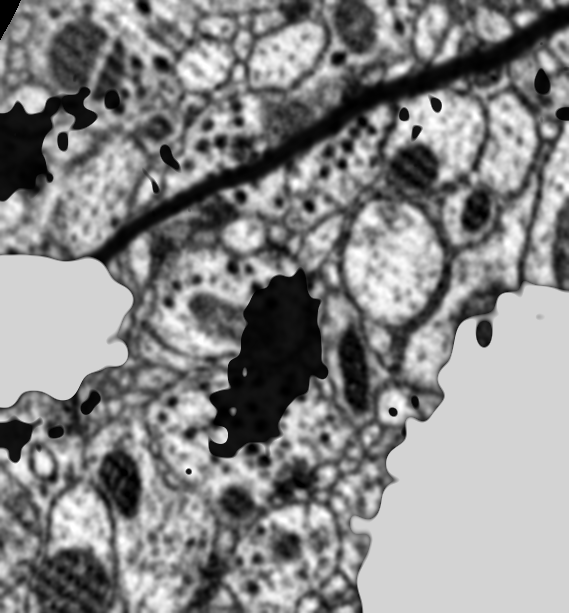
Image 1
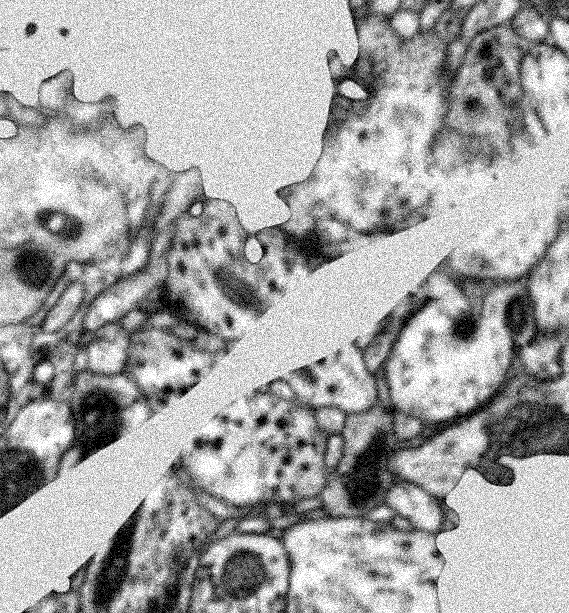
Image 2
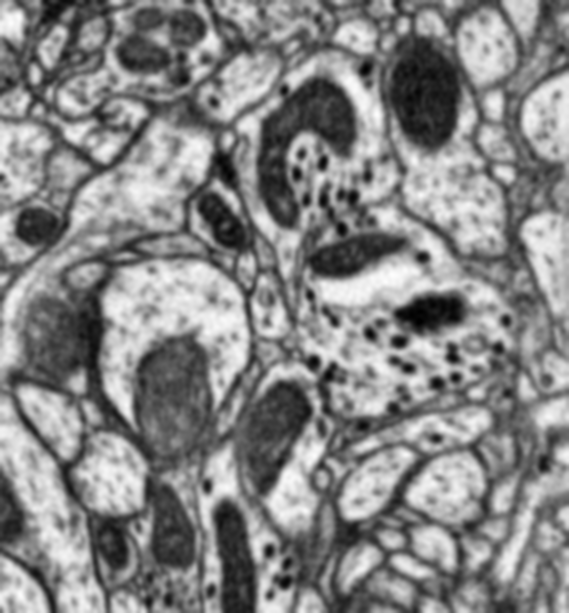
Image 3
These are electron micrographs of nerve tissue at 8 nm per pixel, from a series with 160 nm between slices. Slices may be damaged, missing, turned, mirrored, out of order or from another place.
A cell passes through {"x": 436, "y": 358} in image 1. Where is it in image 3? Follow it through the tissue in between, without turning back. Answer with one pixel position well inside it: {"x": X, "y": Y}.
{"x": 40, "y": 335}

